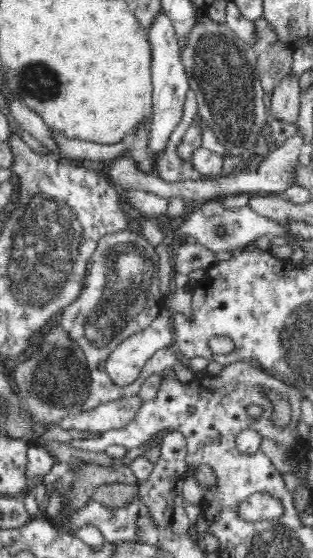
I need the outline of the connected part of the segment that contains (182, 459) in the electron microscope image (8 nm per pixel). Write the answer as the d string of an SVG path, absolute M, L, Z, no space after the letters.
M170 432L163 436L161 443L161 455L159 461L154 466L149 479L139 485L138 496L145 503L147 511L151 513L153 522L163 528L171 528L173 532L178 532L180 536L189 535L189 528L193 527L185 513L185 504L182 488L185 484L187 463L186 454L188 452L187 439L181 432Z

